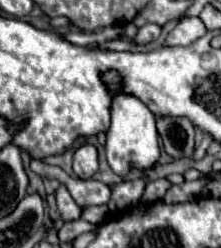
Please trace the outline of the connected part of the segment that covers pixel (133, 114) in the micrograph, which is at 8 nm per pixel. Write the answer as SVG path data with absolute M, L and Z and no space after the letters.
M116 72L102 74L102 80L114 92L112 124L110 124L108 140L106 140L106 160L108 160L108 166L116 174L120 174L120 176L126 176L132 168L138 168L138 170L152 168L158 162L158 158L160 158L160 144L158 144L158 130L156 130L154 114L138 98L126 96L126 94L118 94L120 76Z

